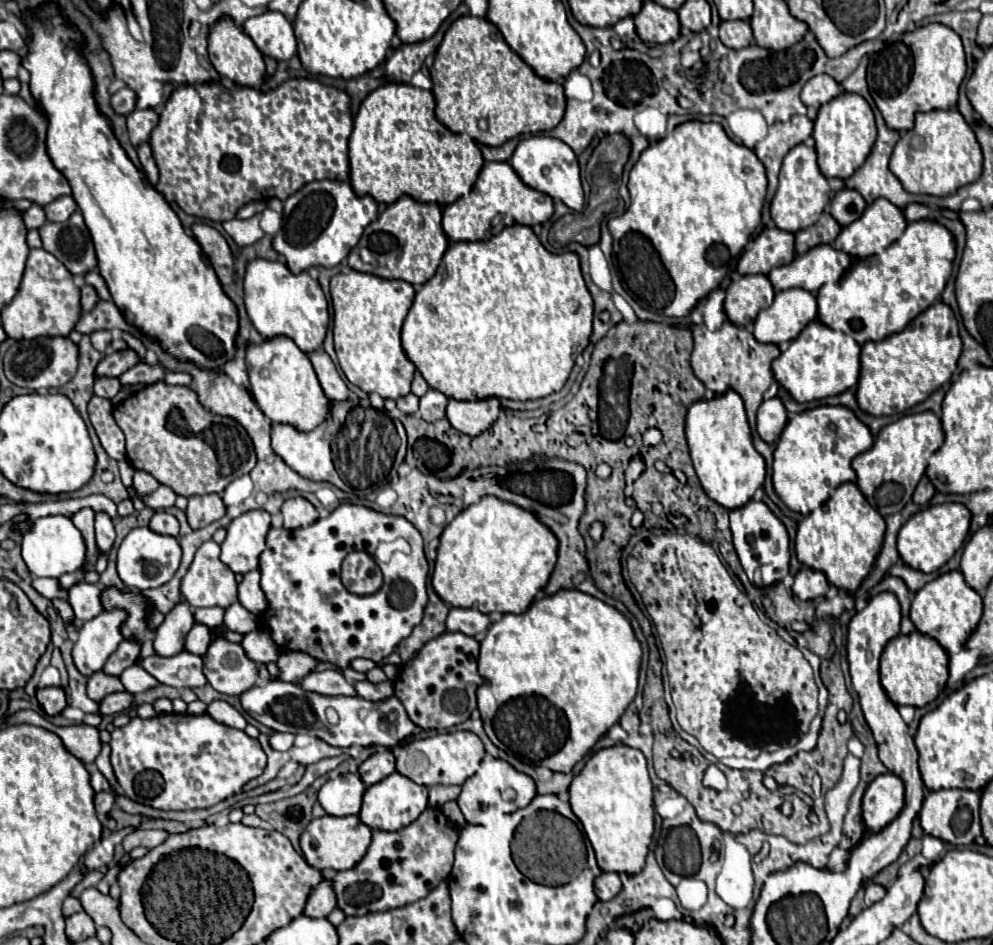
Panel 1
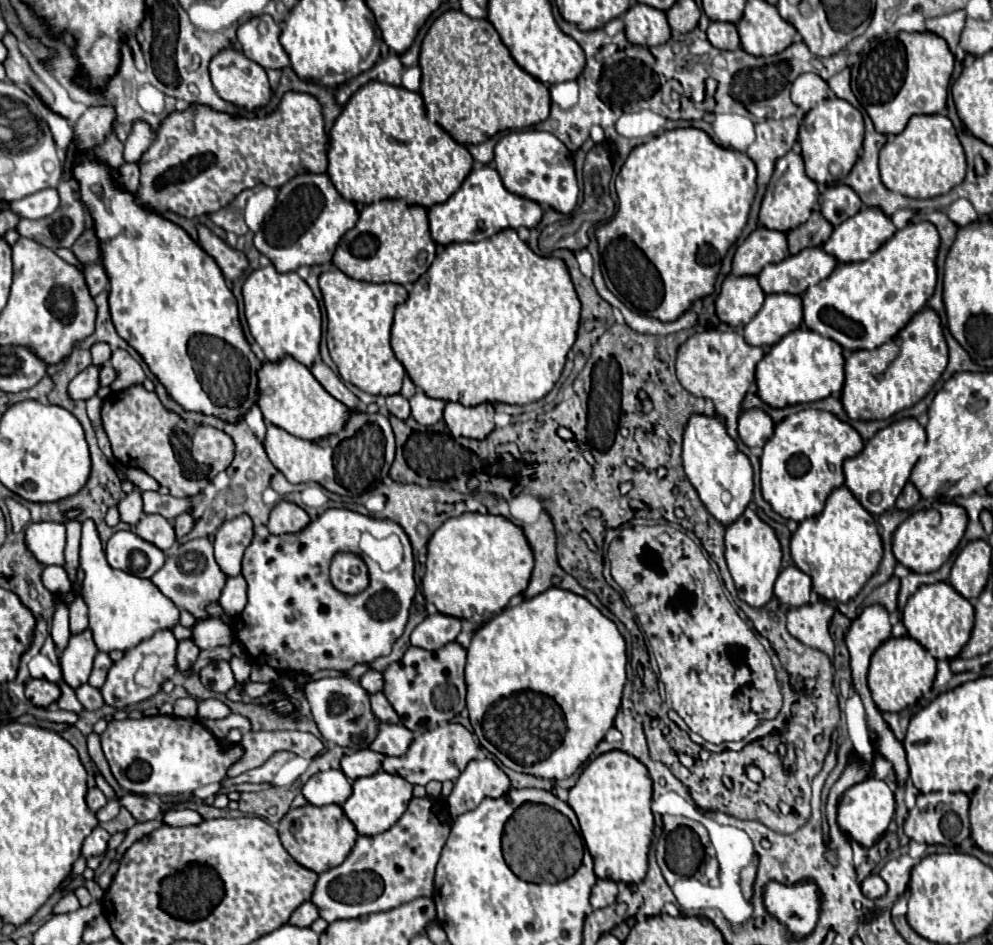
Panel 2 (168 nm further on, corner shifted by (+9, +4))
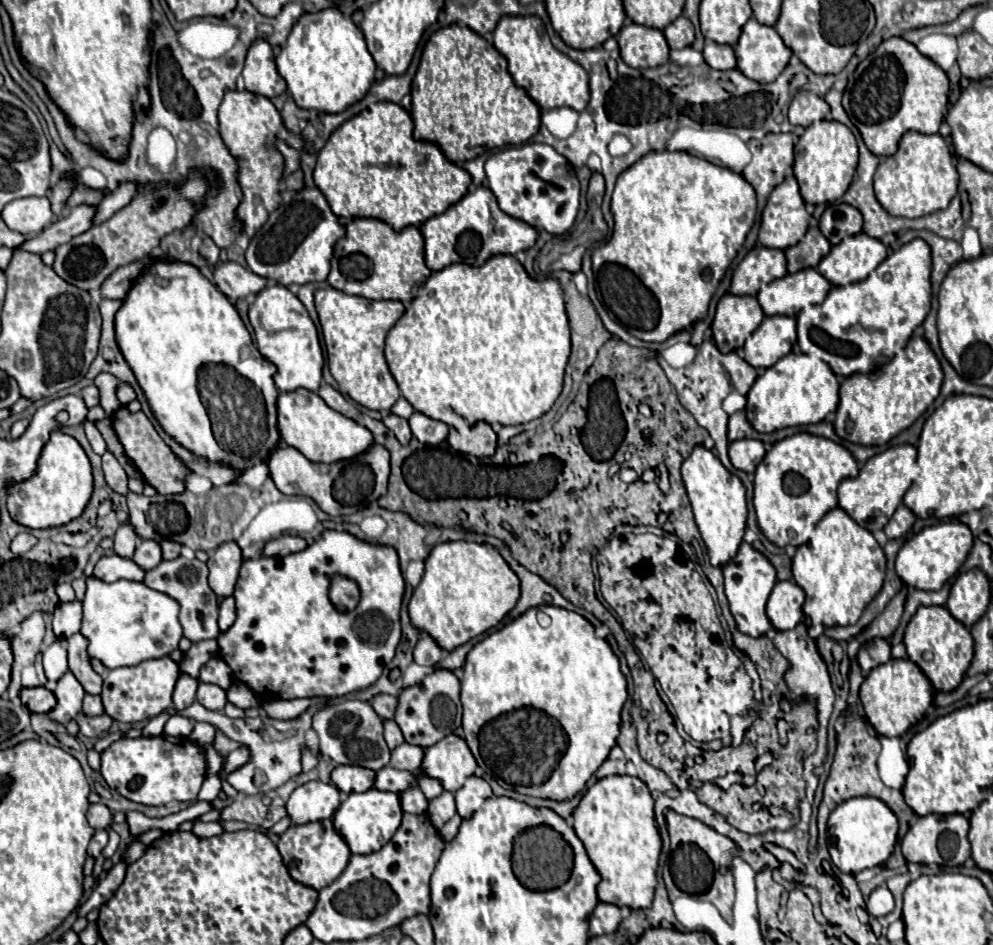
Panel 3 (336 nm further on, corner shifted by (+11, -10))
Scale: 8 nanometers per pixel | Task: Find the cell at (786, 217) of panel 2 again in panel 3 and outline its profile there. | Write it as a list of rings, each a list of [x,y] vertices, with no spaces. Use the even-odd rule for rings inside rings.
[[[786,177],[786,181],[772,191],[764,207],[758,241],[764,247],[784,251],[804,237],[808,221],[810,215],[800,197],[798,183],[794,177]]]

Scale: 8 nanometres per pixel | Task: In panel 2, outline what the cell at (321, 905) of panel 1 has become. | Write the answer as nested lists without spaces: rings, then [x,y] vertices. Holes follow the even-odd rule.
[[[306,901],[302,903],[290,917],[290,923],[292,925],[312,925],[314,921],[318,919],[318,907],[312,903],[312,901]]]

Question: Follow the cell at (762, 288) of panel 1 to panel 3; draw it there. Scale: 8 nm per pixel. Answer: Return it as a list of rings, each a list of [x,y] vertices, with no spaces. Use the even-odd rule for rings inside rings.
[[[726,293],[716,307],[712,321],[714,343],[722,353],[740,351],[744,341],[762,323],[764,311],[756,297]]]

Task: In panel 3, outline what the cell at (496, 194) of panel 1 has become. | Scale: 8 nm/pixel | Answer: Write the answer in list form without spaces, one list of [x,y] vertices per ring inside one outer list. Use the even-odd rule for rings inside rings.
[[[488,187],[470,189],[448,211],[428,219],[420,227],[420,233],[424,237],[424,259],[430,271],[440,271],[452,263],[466,263],[476,267],[484,265],[494,255],[516,255],[530,249],[538,237],[528,223],[506,215],[498,207],[496,197]]]

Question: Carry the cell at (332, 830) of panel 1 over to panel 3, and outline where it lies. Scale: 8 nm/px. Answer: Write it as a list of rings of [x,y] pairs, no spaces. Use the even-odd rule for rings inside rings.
[[[316,821],[316,823],[306,823],[306,825],[290,825],[286,833],[280,835],[278,841],[278,851],[292,875],[302,885],[308,885],[316,891],[322,887],[330,885],[340,877],[340,873],[346,869],[348,859],[350,859],[350,849],[344,843],[344,839],[334,831],[332,821]]]

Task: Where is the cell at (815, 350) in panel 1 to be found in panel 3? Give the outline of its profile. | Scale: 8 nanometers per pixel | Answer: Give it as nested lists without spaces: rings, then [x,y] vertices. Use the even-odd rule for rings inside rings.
[[[794,349],[776,365],[760,371],[746,395],[746,417],[758,433],[772,433],[784,427],[798,427],[824,421],[838,407],[838,379],[830,367],[816,357]]]

